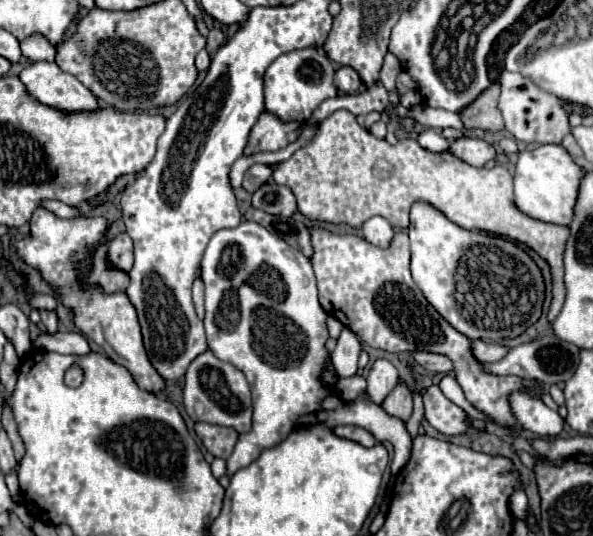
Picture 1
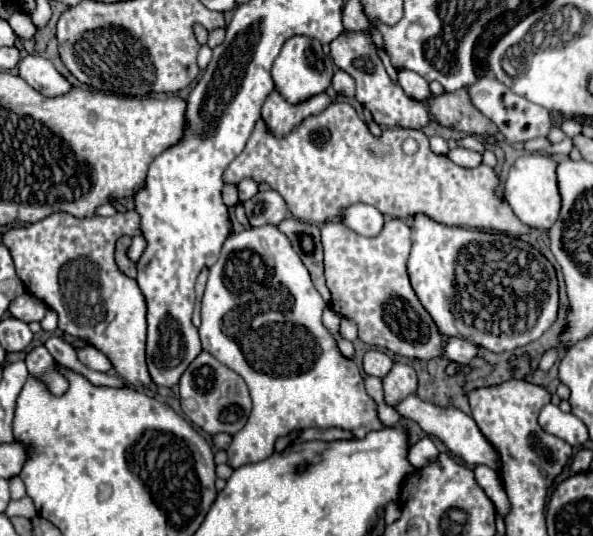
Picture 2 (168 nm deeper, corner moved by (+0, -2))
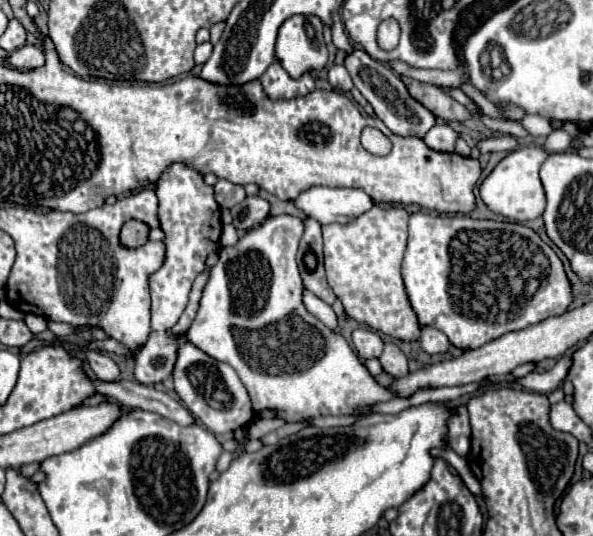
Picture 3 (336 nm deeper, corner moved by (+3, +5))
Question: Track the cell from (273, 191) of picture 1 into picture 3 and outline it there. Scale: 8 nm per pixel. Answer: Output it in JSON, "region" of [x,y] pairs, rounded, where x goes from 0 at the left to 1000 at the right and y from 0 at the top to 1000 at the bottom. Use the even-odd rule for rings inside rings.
{"region":[[[433,364],[427,368],[413,368],[410,379],[390,386],[390,420],[396,427],[406,431],[420,431],[430,427],[433,420],[440,420],[447,412],[447,405],[454,401],[454,379]]]}

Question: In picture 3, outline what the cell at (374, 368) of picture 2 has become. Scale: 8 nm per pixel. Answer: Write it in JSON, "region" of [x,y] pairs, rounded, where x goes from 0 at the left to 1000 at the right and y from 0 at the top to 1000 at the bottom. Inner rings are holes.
{"region":[[[609,610],[599,614],[595,618],[595,644],[599,644],[605,666],[612,666],[612,670],[639,666],[646,655],[642,629],[626,614],[609,614]]]}

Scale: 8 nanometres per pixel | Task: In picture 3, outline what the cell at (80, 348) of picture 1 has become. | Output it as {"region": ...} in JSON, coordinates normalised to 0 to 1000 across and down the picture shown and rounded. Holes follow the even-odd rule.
{"region":[[[150,655],[143,670],[147,670],[147,681],[150,681],[150,688],[157,692],[157,700],[164,707],[170,707],[170,711],[201,711],[201,685],[187,666],[170,662],[164,655]]]}

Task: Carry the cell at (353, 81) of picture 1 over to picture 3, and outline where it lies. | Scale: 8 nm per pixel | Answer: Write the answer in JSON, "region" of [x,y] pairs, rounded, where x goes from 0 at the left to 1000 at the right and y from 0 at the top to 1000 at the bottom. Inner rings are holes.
{"region":[[[562,121],[555,129],[555,155],[558,155],[562,166],[578,170],[578,174],[595,166],[595,151],[592,151],[592,144],[589,144],[589,136],[585,136],[585,129],[578,121]]]}

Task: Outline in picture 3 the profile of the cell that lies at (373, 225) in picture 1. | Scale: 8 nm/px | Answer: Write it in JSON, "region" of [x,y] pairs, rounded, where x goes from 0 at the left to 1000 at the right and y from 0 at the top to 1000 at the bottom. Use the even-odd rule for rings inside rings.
{"region":[[[524,349],[504,368],[494,382],[514,397],[514,405],[551,416],[589,416],[599,412],[609,397],[629,386],[629,375],[609,353],[558,353],[558,349]]]}

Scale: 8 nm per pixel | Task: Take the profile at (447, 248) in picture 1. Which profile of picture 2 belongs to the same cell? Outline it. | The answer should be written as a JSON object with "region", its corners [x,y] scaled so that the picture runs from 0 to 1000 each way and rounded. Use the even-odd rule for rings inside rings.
{"region":[[[702,399],[688,515],[745,627],[772,627],[830,657],[863,657],[901,638],[941,586],[941,522],[931,493],[901,459],[857,437],[759,425]]]}

